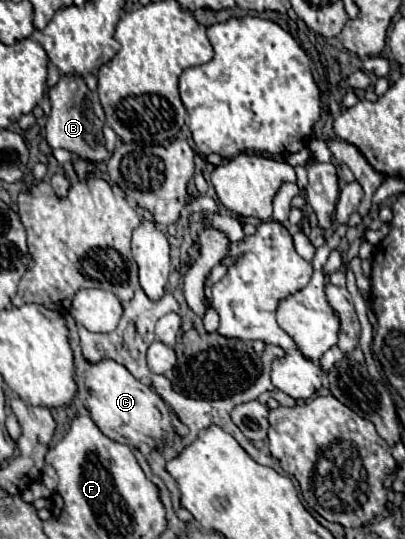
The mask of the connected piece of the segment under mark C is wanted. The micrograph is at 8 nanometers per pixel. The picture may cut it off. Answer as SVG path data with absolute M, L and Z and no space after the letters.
M101 359L97 363L91 363L91 367L83 373L83 379L87 387L85 407L103 435L125 443L131 449L137 447L137 443L155 447L157 441L165 437L167 429L171 427L167 403L151 387L135 379L123 365L113 359Z

